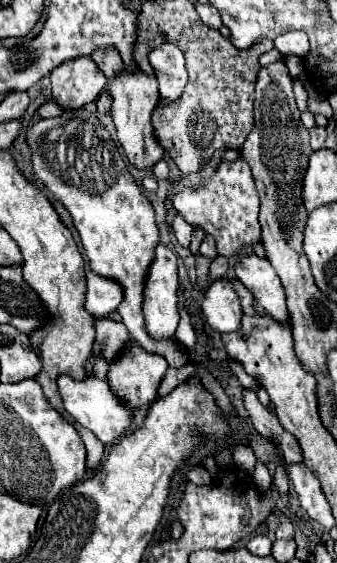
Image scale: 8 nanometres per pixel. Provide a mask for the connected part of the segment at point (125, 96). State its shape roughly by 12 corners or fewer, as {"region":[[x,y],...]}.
{"region":[[125,68],[107,90],[129,162],[151,170],[163,148],[151,128],[155,76]]}

